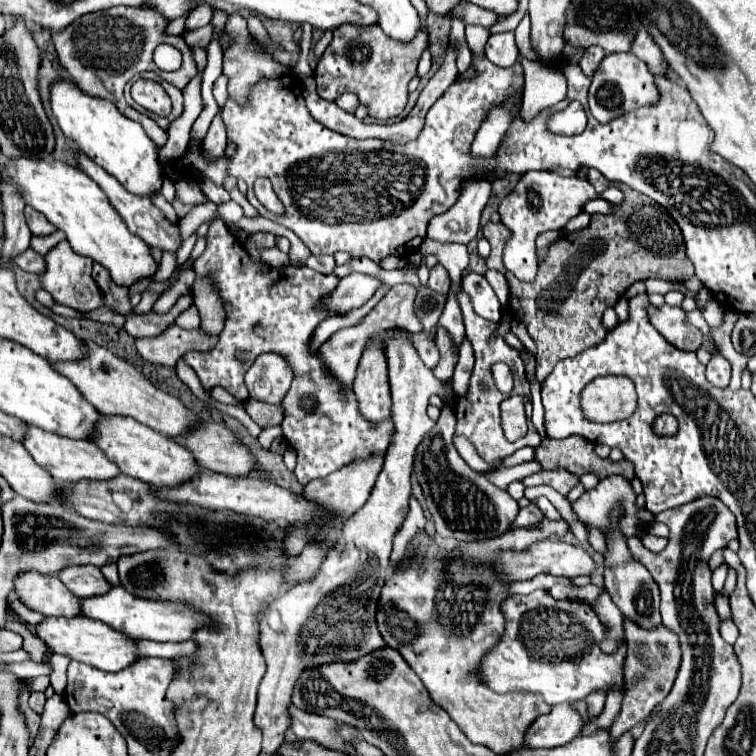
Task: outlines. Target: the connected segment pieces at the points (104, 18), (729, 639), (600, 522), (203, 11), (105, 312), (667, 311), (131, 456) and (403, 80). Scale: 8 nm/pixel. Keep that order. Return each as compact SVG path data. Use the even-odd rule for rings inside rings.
M112 7L106 11L82 15L74 23L70 23L70 27L64 27L62 31L52 33L52 41L56 45L60 65L70 73L70 77L80 85L80 89L86 91L88 95L110 99L112 103L116 103L120 113L138 121L148 133L148 137L160 147L166 143L166 133L158 127L154 119L148 119L148 115L138 113L124 101L122 87L128 83L128 79L132 79L132 75L142 71L156 71L166 81L174 83L178 89L184 89L186 83L196 75L198 69L190 47L178 35L174 37L164 35L166 25L168 25L168 19L158 15L158 11L154 9L150 11L150 7ZM162 43L168 43L180 49L184 55L182 67L174 73L160 71L152 61L154 49Z
M727 619L720 623L720 634L728 644L733 645L738 638L739 631L732 619Z
M608 475L606 479L602 479L598 483L598 487L582 493L582 497L572 503L572 511L574 511L574 515L578 515L580 523L608 531L610 529L610 511L614 511L614 507L618 507L618 503L622 503L622 529L620 531L624 535L628 535L628 537L636 535L638 523L652 523L654 521L654 515L650 511L636 507L636 493L630 485L630 481L622 479L620 475Z
M198 7L190 13L190 17L186 17L186 29L198 29L202 25L208 25L212 17L212 7Z
M106 306L99 307L94 311L88 312L86 314L86 318L101 322L103 324L114 324L120 327L123 327L126 321L126 317L124 315L116 314Z
M650 305L648 315L650 315L650 323L658 329L658 333L674 347L682 351L696 351L702 345L704 335L686 321L682 307Z
M100 413L100 427L96 427L94 431L94 439L90 439L114 465L118 465L118 469L124 475L136 477L144 483L150 483L154 487L174 487L180 485L184 481L188 481L190 477L194 477L200 467L194 461L192 453L178 445L174 439L160 435L158 431L138 423L136 419L130 417L122 417L122 415L102 415Z
M344 23L334 29L334 39L326 47L314 73L318 83L318 95L334 101L342 93L356 93L364 105L370 107L370 115L388 121L400 115L408 99L408 83L416 75L416 67L422 51L426 49L426 33L418 35L410 43L398 43L390 39L376 23L372 27L354 27Z

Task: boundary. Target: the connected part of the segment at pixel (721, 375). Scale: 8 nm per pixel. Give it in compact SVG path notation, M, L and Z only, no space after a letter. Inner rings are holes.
M718 353L710 359L710 363L706 365L706 379L720 389L726 389L730 383L730 363Z

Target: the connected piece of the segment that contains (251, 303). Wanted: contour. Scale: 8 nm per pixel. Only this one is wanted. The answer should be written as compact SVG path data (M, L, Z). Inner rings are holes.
M214 221L210 225L206 235L206 251L194 261L194 273L198 279L210 279L216 287L224 303L226 323L218 335L216 347L210 351L186 353L186 363L198 373L206 391L220 385L238 401L248 399L244 373L260 353L272 351L290 363L294 383L288 391L288 399L282 401L282 431L286 443L298 455L294 475L302 485L312 479L322 479L350 465L352 461L370 459L372 455L382 455L386 451L394 431L392 421L366 421L358 411L354 393L344 393L334 377L330 377L330 373L324 369L318 355L310 353L306 347L316 325L328 317L328 313L316 309L316 301L334 291L340 281L336 275L324 275L310 267L288 265L274 269L274 277L270 277L270 271L262 271L258 265L254 265L254 261L250 261L244 247L238 245L238 239L222 221ZM306 395L316 401L314 411L306 411L300 405L300 399Z

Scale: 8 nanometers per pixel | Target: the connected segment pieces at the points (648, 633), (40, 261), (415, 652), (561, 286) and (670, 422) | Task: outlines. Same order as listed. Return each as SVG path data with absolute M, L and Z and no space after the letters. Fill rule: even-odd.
M626 621L624 623L624 637L628 641L628 653L626 653L626 699L622 703L622 709L618 717L614 719L610 727L610 739L618 739L622 733L638 725L642 719L652 713L656 705L664 701L664 697L670 693L672 683L676 679L678 667L680 667L680 647L678 637L666 629L642 629L636 623Z
M28 249L22 255L18 255L16 259L12 260L12 264L18 265L20 269L34 273L34 275L42 275L42 271L46 271L44 269L44 257L40 253L36 253L34 249Z
M542 519L538 527L520 527L510 529L502 537L474 543L458 543L454 551L448 551L436 543L436 537L420 531L412 539L412 551L394 567L394 577L388 579L382 587L378 599L376 623L386 645L396 649L406 663L422 679L424 687L430 693L430 699L446 709L450 717L462 727L466 737L472 743L486 745L494 753L506 753L520 749L524 741L526 727L542 713L550 711L550 705L542 695L530 695L520 691L510 691L498 695L490 691L480 681L478 665L486 657L486 651L500 643L502 639L502 609L500 605L508 597L512 583L502 583L490 567L490 559L482 567L466 567L462 561L450 561L462 555L468 557L488 557L502 551L526 551L532 543L540 539L562 539L570 531L570 525L564 519ZM450 585L450 593L442 599L442 619L436 609L440 587Z
M588 169L588 181L598 193L616 185L622 189L624 201L612 205L614 211L610 215L592 215L586 229L556 239L548 247L546 257L538 259L538 277L534 283L508 281L510 317L528 327L528 335L538 349L538 381L546 379L558 361L574 357L606 337L606 329L600 323L602 313L612 307L634 281L662 277L680 283L694 275L694 265L686 257L682 231L678 231L678 225L664 207L658 207L650 197L624 183L608 183L600 171Z
M658 415L658 419L654 419L654 433L660 437L674 437L678 429L678 421L674 419L674 415Z

